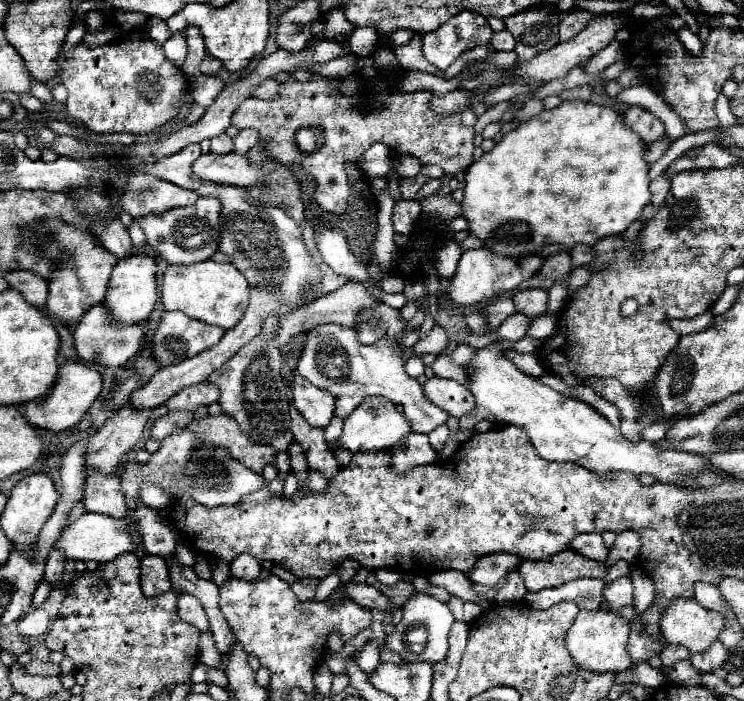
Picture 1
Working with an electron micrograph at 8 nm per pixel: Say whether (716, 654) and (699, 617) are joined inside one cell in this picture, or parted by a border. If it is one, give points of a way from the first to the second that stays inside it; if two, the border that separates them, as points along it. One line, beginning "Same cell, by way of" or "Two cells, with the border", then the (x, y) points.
Two cells, with the border (691, 653), (705, 652), (717, 639), (719, 639)

